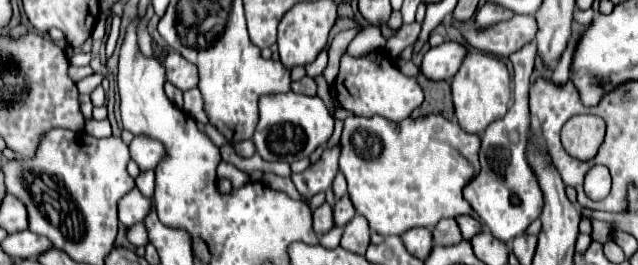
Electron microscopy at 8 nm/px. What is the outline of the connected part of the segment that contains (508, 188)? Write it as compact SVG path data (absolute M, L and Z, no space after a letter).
M526 44L522 50L508 56L514 64L514 104L510 106L506 118L492 122L482 134L480 148L480 174L464 188L464 198L478 212L488 230L502 242L510 242L518 234L524 234L532 220L542 212L542 190L538 178L528 162L526 148L530 144L530 112L528 112L528 80L534 68L536 44Z

